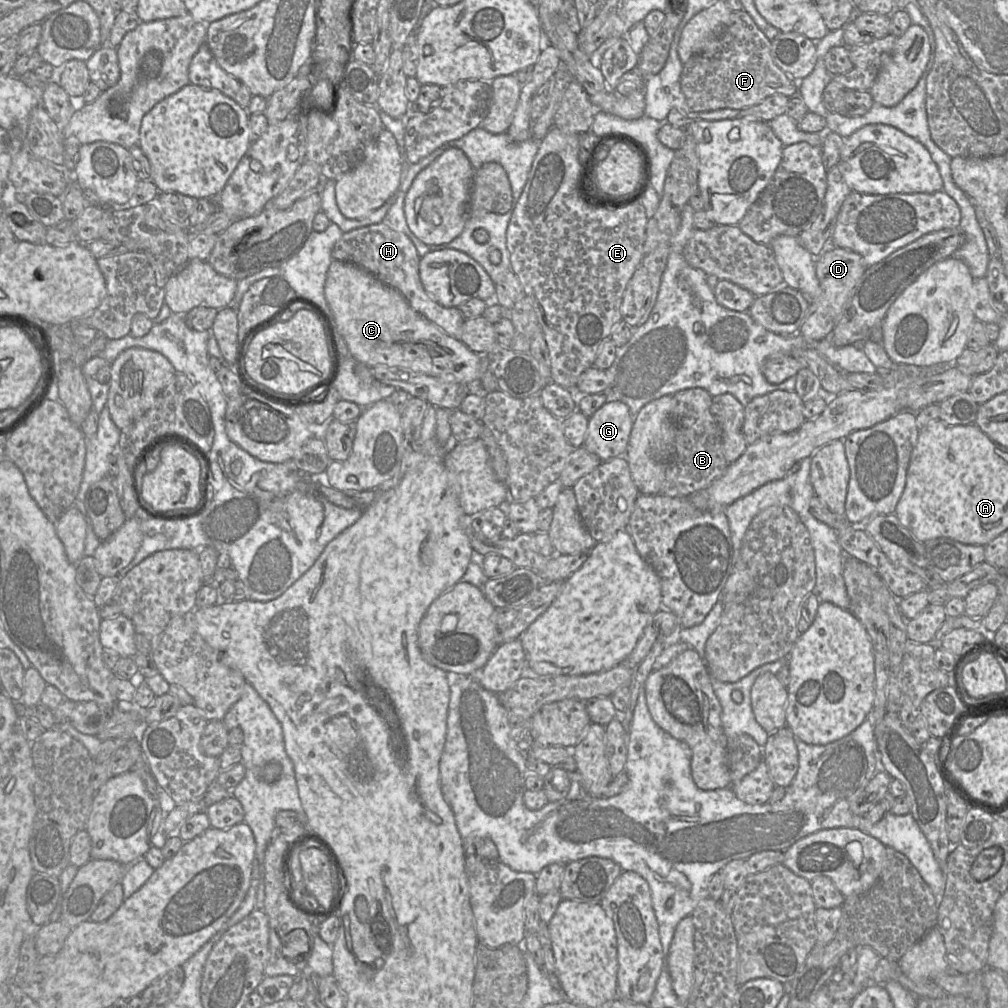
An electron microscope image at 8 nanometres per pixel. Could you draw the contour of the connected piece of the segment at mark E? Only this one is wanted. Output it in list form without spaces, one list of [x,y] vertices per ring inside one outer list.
[[[553,127],[540,142],[526,184],[513,210],[506,232],[506,243],[510,253],[511,270],[516,274],[522,284],[525,296],[529,297],[533,303],[538,323],[548,346],[551,363],[551,382],[567,388],[572,391],[572,393],[576,390],[579,376],[586,369],[593,367],[599,348],[606,339],[610,338],[614,325],[622,321],[620,307],[623,293],[628,281],[641,263],[646,237],[646,225],[648,222],[645,208],[640,202],[633,203],[627,207],[610,210],[591,207],[580,198],[576,190],[579,175],[579,134],[580,133],[565,133]]]

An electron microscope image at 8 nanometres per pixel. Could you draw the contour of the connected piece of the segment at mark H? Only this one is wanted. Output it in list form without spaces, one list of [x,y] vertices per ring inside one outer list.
[[[382,223],[343,233],[332,250],[333,260],[351,262],[370,272],[381,282],[396,289],[413,310],[437,325],[448,335],[460,340],[465,321],[458,308],[443,307],[424,289],[419,276],[420,256],[408,236]]]

